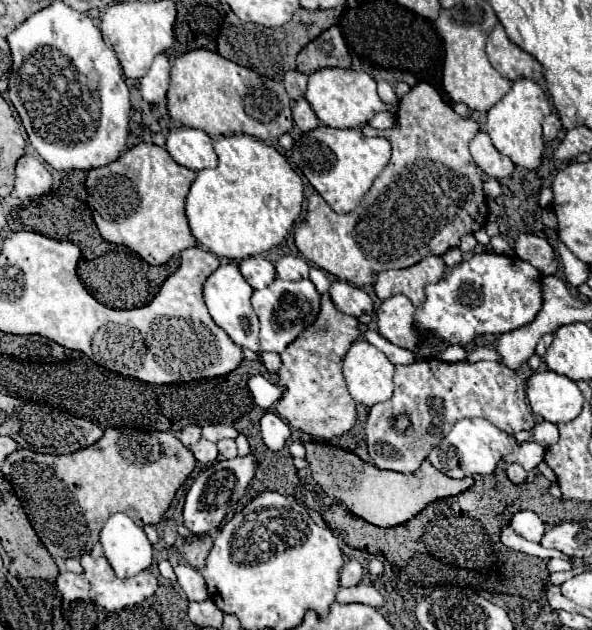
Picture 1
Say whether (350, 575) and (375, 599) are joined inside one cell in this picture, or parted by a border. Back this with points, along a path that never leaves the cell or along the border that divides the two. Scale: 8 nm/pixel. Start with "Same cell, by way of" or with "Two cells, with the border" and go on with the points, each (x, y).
Two cells, with the border (340, 586), (346, 588), (354, 587), (355, 585), (358, 585), (360, 582), (365, 581)

